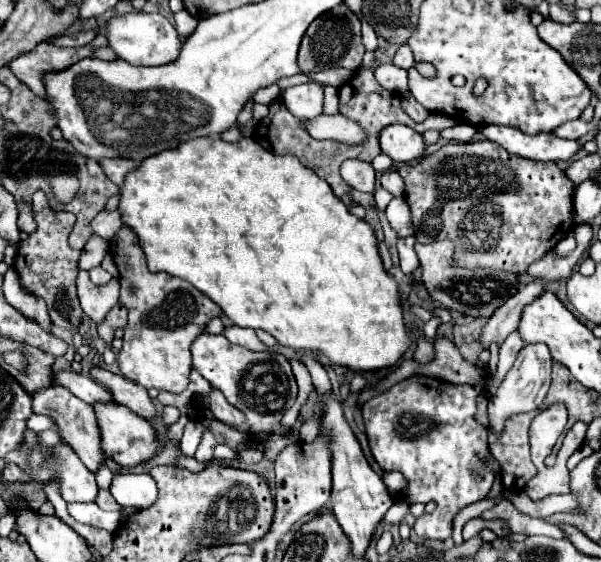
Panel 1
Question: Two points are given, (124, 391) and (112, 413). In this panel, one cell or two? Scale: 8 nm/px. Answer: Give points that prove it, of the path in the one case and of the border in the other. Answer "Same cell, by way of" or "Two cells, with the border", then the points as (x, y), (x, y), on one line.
Two cells, with the border (114, 401), (122, 406), (126, 406), (126, 408), (135, 412), (138, 416), (151, 421)

